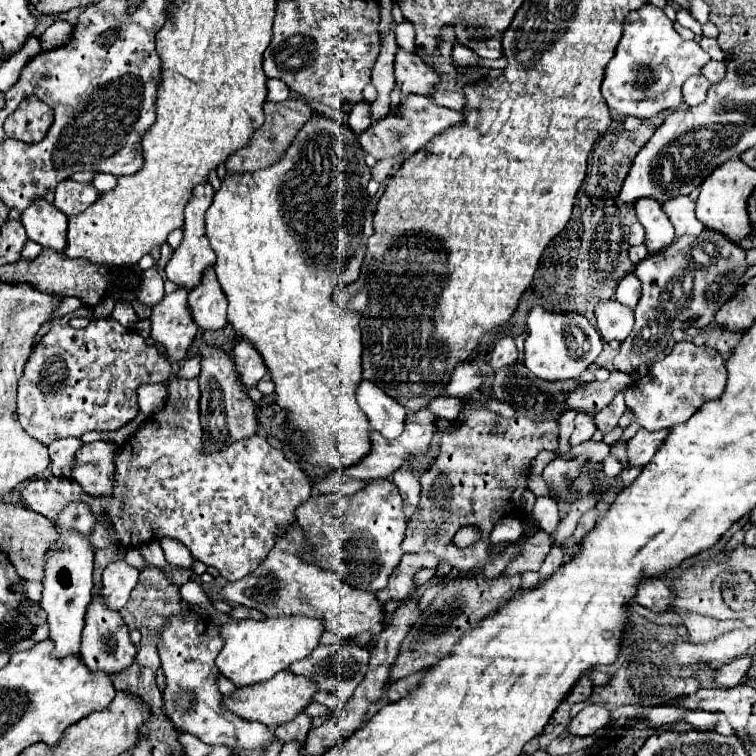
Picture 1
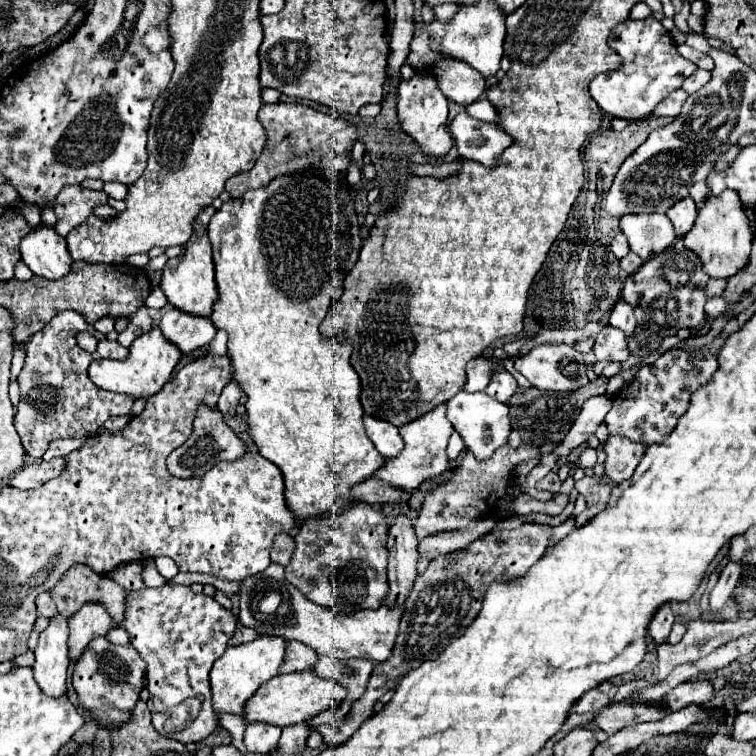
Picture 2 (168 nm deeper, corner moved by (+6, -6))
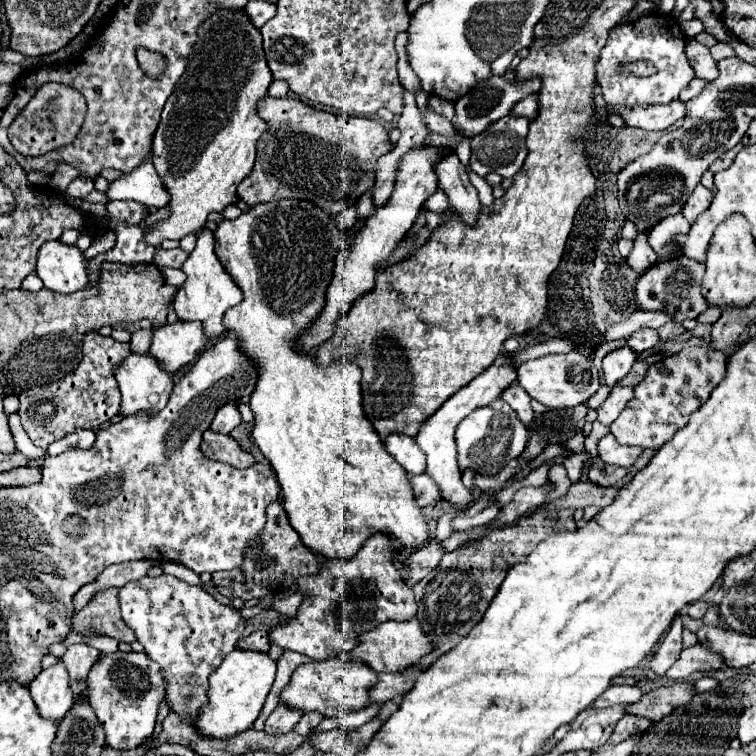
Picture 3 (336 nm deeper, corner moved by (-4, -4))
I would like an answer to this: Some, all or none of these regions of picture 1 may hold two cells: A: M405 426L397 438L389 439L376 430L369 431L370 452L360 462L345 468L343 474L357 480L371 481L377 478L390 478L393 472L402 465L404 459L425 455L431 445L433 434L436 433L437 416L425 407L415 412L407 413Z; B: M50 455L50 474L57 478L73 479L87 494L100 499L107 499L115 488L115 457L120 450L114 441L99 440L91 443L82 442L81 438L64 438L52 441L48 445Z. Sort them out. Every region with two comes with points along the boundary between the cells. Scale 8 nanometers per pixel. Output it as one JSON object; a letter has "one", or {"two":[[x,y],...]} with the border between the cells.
{"A":"one","B":{"two":[[84,442],[75,456],[76,461],[71,475],[72,478]]}}

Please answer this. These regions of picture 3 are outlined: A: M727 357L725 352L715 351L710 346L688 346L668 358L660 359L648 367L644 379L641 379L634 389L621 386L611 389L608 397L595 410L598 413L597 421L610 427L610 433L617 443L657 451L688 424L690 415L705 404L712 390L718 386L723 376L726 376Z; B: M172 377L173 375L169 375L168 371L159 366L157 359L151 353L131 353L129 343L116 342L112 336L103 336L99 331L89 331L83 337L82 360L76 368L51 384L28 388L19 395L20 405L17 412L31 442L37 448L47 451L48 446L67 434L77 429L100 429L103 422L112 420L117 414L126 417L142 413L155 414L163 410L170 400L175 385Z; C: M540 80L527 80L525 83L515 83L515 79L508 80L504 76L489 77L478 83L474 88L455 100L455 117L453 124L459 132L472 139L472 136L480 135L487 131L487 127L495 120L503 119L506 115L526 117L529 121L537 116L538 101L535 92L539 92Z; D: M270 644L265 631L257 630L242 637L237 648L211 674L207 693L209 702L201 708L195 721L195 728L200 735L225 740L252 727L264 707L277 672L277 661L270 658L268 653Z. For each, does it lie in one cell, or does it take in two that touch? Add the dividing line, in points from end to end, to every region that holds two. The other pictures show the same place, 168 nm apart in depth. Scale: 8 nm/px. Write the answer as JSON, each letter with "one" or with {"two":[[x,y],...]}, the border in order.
{"A":{"two":[[633,389],[631,397],[609,426]]},"B":{"two":[[131,353],[112,369],[112,375],[120,393],[119,413]]},"C":{"two":[[534,94],[531,93],[522,98],[510,110],[509,114]]},"D":{"two":[[237,648],[242,647],[267,653]]}}

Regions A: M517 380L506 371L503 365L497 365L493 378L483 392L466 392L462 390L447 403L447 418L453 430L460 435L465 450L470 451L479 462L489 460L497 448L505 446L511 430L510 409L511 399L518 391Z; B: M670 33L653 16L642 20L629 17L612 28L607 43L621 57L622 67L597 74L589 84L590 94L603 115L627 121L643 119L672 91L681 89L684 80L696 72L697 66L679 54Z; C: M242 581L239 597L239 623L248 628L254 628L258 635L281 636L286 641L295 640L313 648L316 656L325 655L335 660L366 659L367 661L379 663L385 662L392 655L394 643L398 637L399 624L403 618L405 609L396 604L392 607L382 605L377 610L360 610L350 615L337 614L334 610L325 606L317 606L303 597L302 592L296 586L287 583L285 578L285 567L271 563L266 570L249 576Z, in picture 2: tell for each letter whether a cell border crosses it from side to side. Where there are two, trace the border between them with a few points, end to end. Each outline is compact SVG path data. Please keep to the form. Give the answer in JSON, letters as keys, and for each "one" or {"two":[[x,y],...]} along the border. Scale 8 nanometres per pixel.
{"A":{"two":[[483,392],[496,399],[508,405]]},"B":"one","C":"one"}

